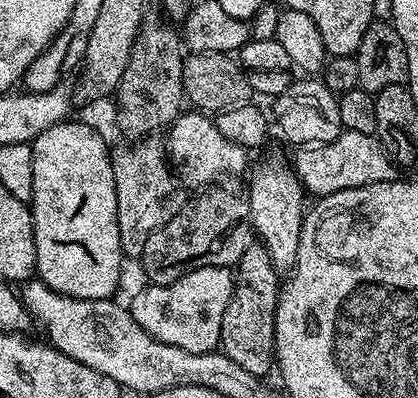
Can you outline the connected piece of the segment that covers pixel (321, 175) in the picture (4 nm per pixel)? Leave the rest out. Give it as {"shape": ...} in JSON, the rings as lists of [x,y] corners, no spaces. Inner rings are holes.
{"shape":[[[343,129],[337,138],[328,143],[300,146],[296,150],[299,152],[295,155],[293,171],[302,183],[304,192],[311,197],[332,195],[341,189],[400,178],[401,171],[391,164],[391,159],[387,156],[388,148],[383,148],[382,145],[384,146],[375,135]]]}

